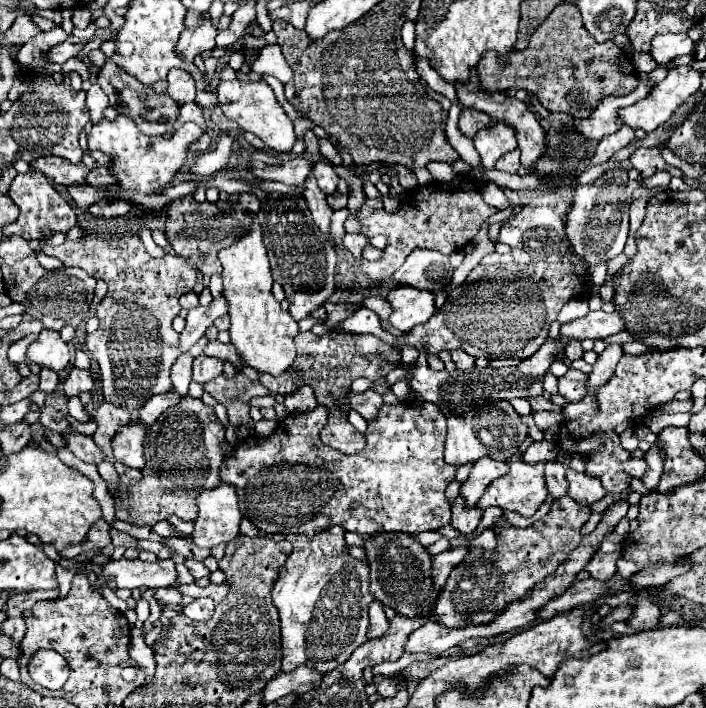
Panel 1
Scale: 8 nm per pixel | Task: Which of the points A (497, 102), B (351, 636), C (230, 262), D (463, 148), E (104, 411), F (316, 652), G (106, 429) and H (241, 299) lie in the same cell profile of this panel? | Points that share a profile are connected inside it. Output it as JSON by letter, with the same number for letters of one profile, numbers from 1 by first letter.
{"A":1,"B":2,"C":3,"D":4,"E":5,"F":2,"G":5,"H":3}

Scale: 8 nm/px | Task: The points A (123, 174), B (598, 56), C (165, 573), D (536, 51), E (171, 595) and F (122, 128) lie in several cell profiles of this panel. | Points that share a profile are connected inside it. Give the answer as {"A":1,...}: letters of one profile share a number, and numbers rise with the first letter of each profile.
{"A":1,"B":2,"C":3,"D":2,"E":4,"F":1}

